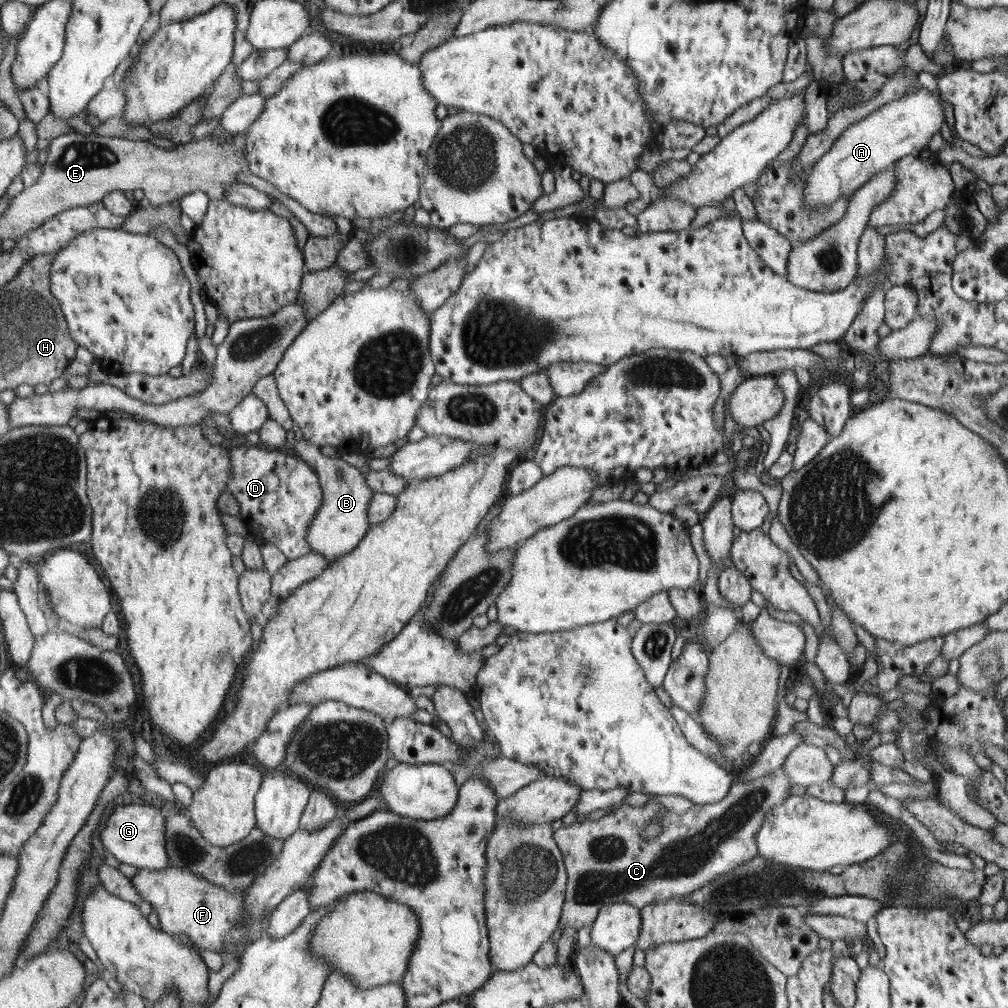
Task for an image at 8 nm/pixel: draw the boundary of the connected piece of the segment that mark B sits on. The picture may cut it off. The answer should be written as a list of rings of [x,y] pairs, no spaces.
[[[302,438],[294,444],[294,450],[300,459],[309,462],[309,465],[317,470],[325,494],[322,508],[318,509],[314,521],[310,521],[310,527],[306,529],[306,543],[309,544],[311,553],[322,554],[333,561],[350,553],[372,528],[368,522],[368,503],[374,495],[374,490],[370,490],[365,476],[358,468],[350,465],[344,458],[325,456],[316,444],[308,444]]]

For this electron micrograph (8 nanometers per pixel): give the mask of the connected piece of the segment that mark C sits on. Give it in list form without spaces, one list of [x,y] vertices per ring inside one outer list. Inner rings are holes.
[[[780,769],[776,770],[774,773],[770,773],[772,779],[768,779],[767,776],[763,778],[752,780],[749,783],[743,784],[733,784],[732,790],[729,791],[729,794],[722,798],[721,801],[716,802],[715,804],[706,804],[706,805],[694,805],[690,810],[684,813],[672,813],[666,810],[662,804],[656,801],[648,801],[647,804],[644,804],[640,807],[630,807],[627,805],[617,806],[615,810],[611,813],[602,816],[599,820],[591,822],[589,820],[584,820],[580,818],[578,822],[573,823],[566,827],[561,827],[560,829],[553,832],[554,838],[556,839],[557,846],[561,849],[562,854],[565,856],[565,866],[568,876],[568,889],[565,893],[565,906],[564,912],[562,912],[562,918],[558,921],[558,926],[562,929],[570,928],[574,926],[576,929],[581,929],[583,926],[589,926],[594,922],[594,919],[598,916],[598,913],[605,906],[610,906],[610,904],[620,904],[620,902],[628,902],[636,908],[642,908],[648,904],[658,904],[658,902],[672,901],[674,898],[682,899],[686,896],[694,893],[696,890],[701,889],[702,886],[710,885],[710,882],[713,882],[716,878],[719,878],[724,873],[729,873],[731,870],[736,869],[742,864],[745,864],[746,861],[758,856],[758,830],[761,829],[763,824],[763,819],[765,818],[765,813],[767,810],[773,810],[775,806],[781,804],[782,801],[787,800],[790,796],[789,789],[792,787],[789,784],[789,779],[786,777],[786,774]],[[651,818],[659,818],[659,824],[661,824],[661,834],[656,836],[656,838],[642,838],[641,831]]]

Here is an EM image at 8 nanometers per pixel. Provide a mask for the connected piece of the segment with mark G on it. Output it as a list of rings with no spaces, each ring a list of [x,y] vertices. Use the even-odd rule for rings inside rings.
[[[131,803],[128,806],[115,806],[107,816],[107,822],[102,822],[102,830],[98,831],[102,846],[113,854],[118,862],[136,866],[138,869],[160,870],[170,867],[164,816],[158,812],[158,809],[158,804],[138,806]]]

